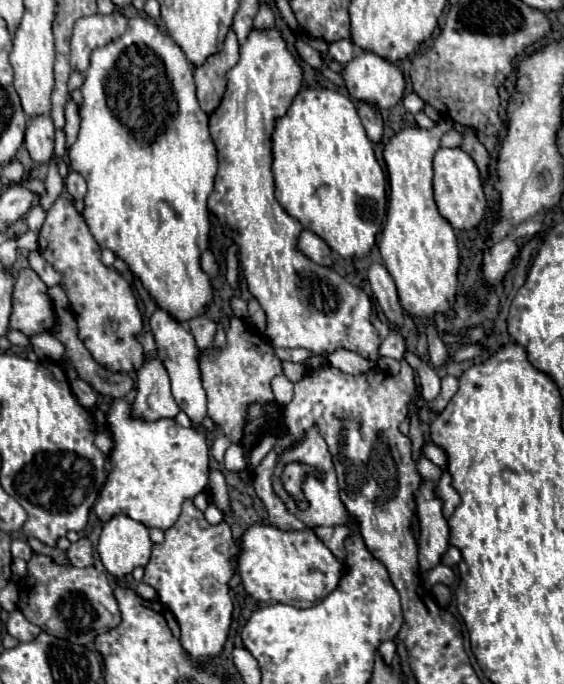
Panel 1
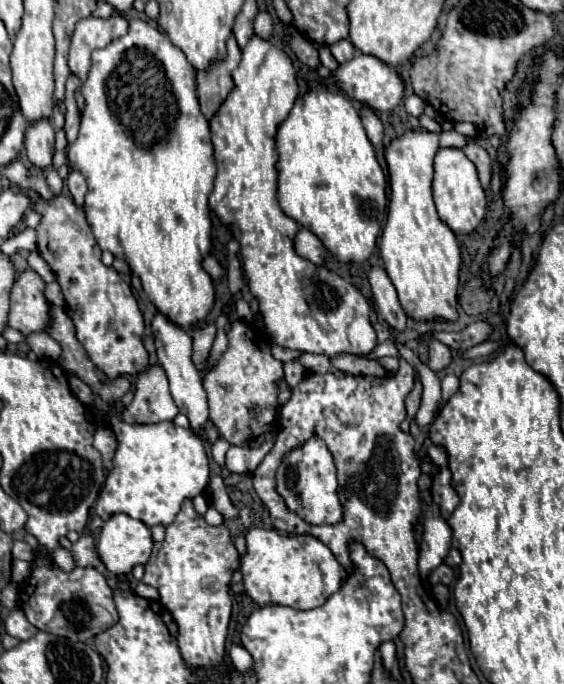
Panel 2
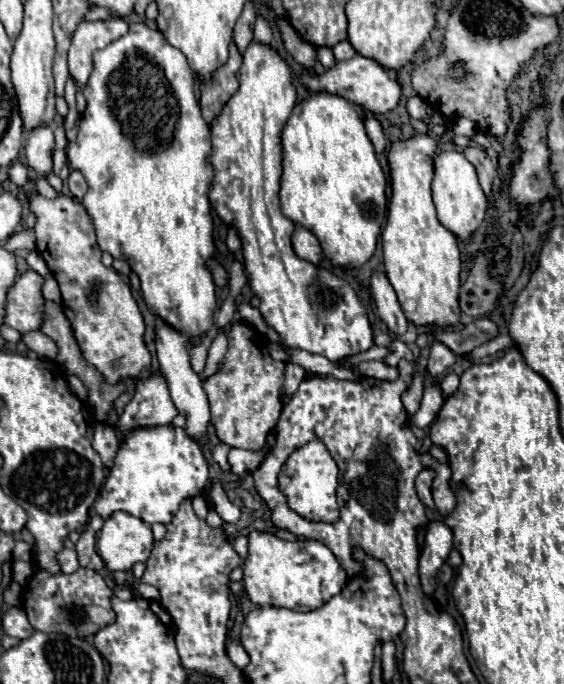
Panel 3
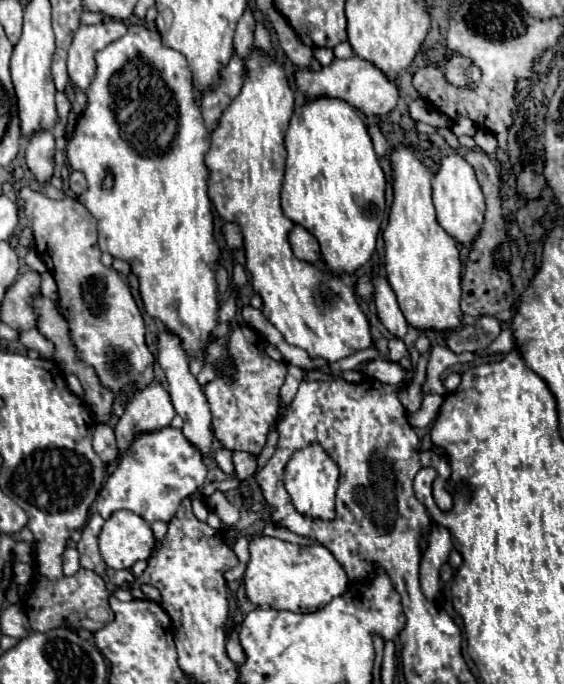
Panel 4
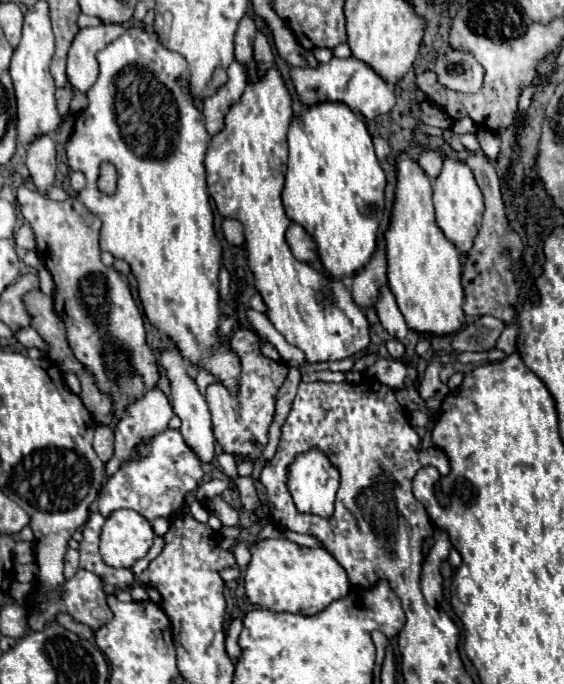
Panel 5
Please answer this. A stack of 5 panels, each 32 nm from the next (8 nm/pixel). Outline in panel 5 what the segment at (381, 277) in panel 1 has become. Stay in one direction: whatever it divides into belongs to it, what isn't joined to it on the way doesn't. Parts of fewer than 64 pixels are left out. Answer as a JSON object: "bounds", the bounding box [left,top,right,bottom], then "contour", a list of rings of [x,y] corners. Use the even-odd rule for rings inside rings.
{"bounds":[376,284,408,340],"contour":[[[388,284],[380,286],[380,296],[378,296],[378,302],[376,302],[376,312],[378,312],[378,318],[380,318],[382,326],[388,330],[388,334],[392,338],[402,340],[408,334],[408,326],[404,322],[402,312],[398,310],[396,298],[390,292]]]}

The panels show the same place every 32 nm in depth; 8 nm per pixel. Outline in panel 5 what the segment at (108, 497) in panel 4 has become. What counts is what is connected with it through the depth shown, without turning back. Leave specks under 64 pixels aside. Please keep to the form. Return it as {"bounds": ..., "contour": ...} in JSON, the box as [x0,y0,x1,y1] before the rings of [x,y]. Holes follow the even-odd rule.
{"bounds":[98,428,204,522],"contour":[[[170,428],[152,436],[150,440],[142,440],[136,446],[136,450],[140,454],[140,460],[126,460],[100,490],[98,496],[100,514],[108,518],[114,510],[128,508],[144,516],[148,522],[160,516],[172,518],[176,510],[182,506],[184,496],[196,490],[204,480],[204,468],[200,458],[184,442],[180,430],[170,430]]]}

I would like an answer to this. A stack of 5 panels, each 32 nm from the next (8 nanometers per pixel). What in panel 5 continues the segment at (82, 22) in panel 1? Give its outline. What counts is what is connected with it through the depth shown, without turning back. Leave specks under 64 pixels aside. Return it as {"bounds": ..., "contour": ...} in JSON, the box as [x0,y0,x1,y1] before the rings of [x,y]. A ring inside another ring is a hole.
{"bounds":[68,24,122,92],"contour":[[[100,24],[94,28],[80,28],[68,50],[68,82],[72,88],[86,92],[98,78],[96,54],[106,48],[116,36],[122,36],[122,24]]]}

